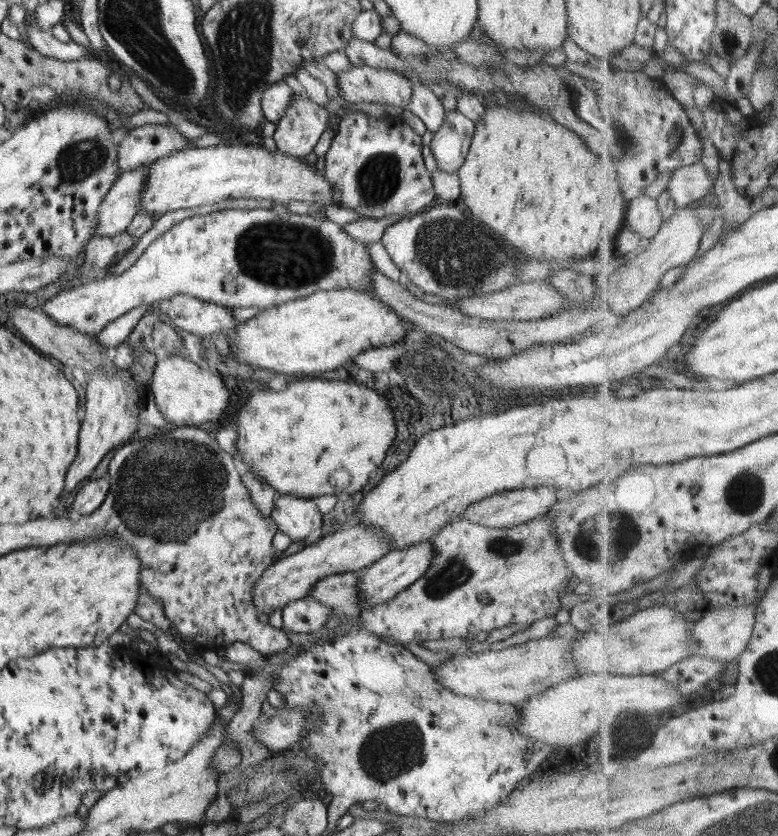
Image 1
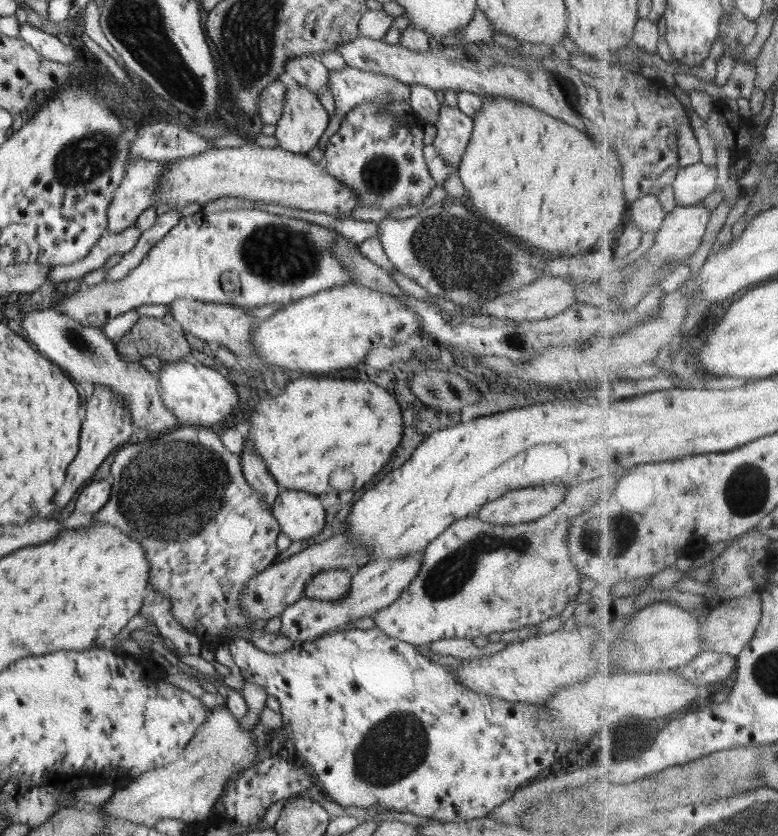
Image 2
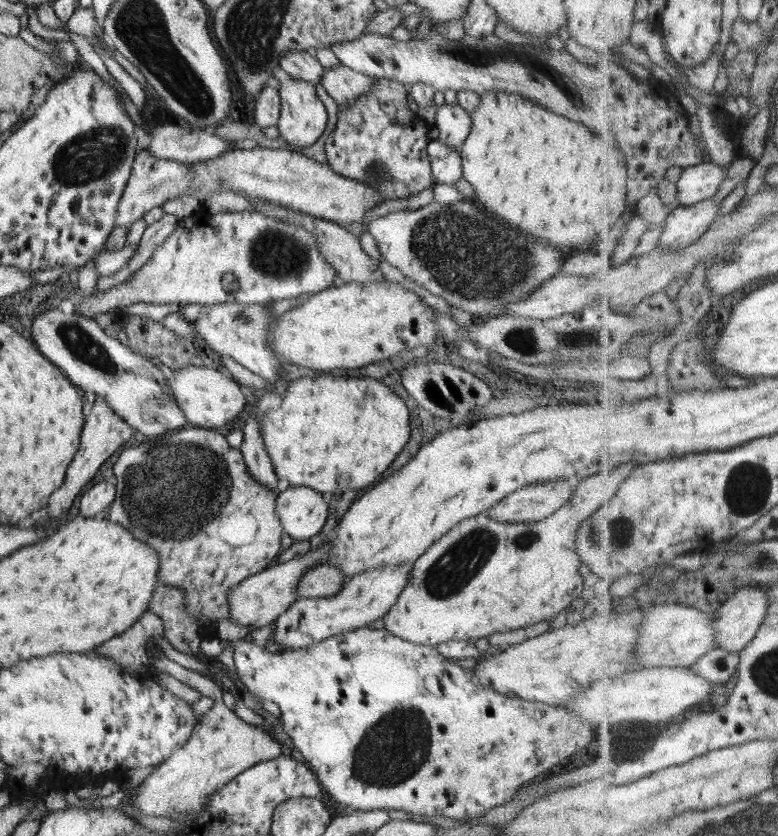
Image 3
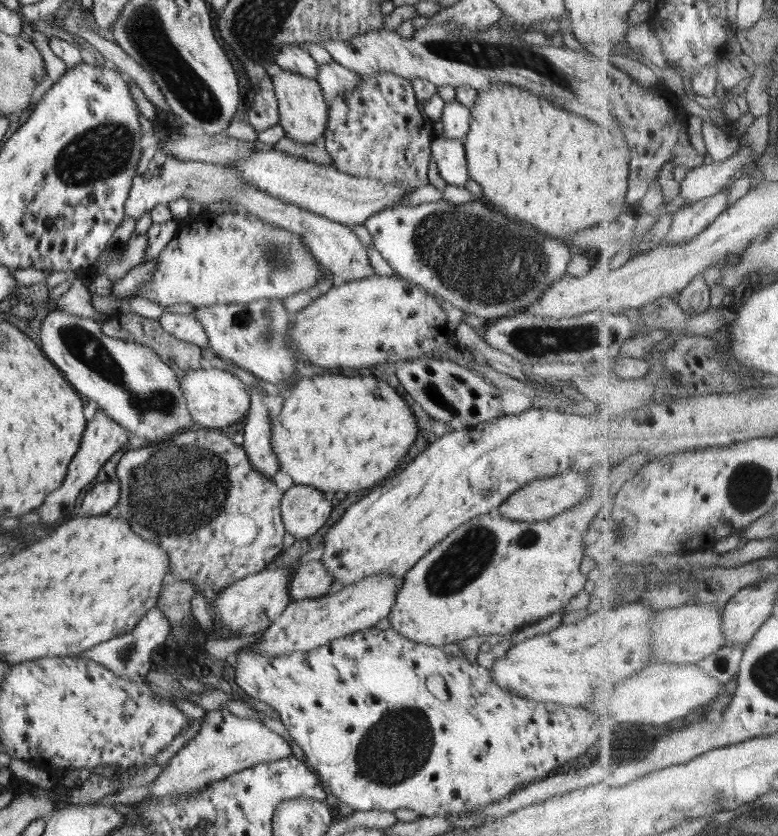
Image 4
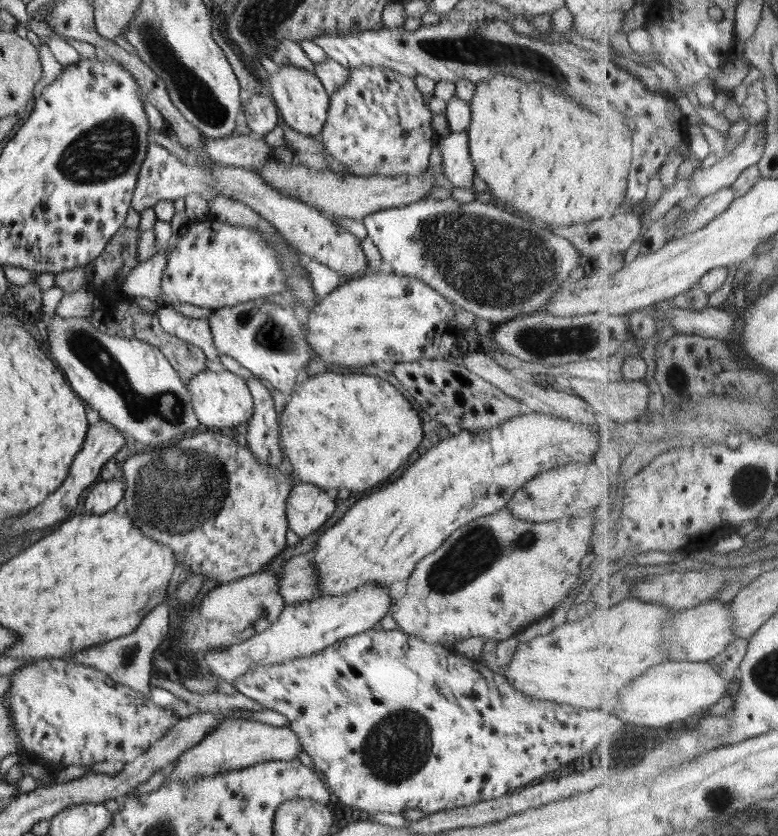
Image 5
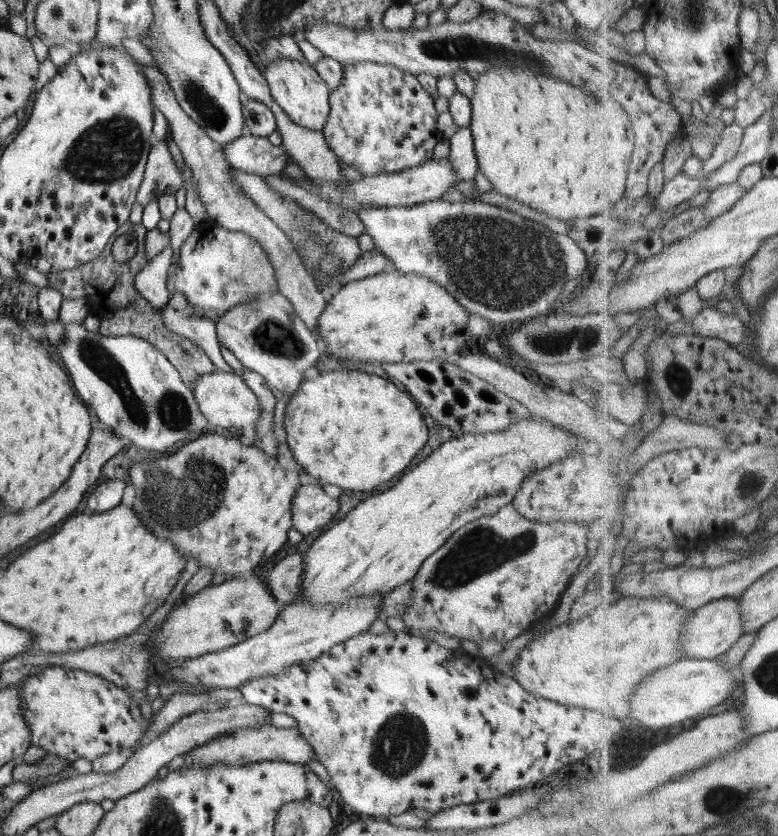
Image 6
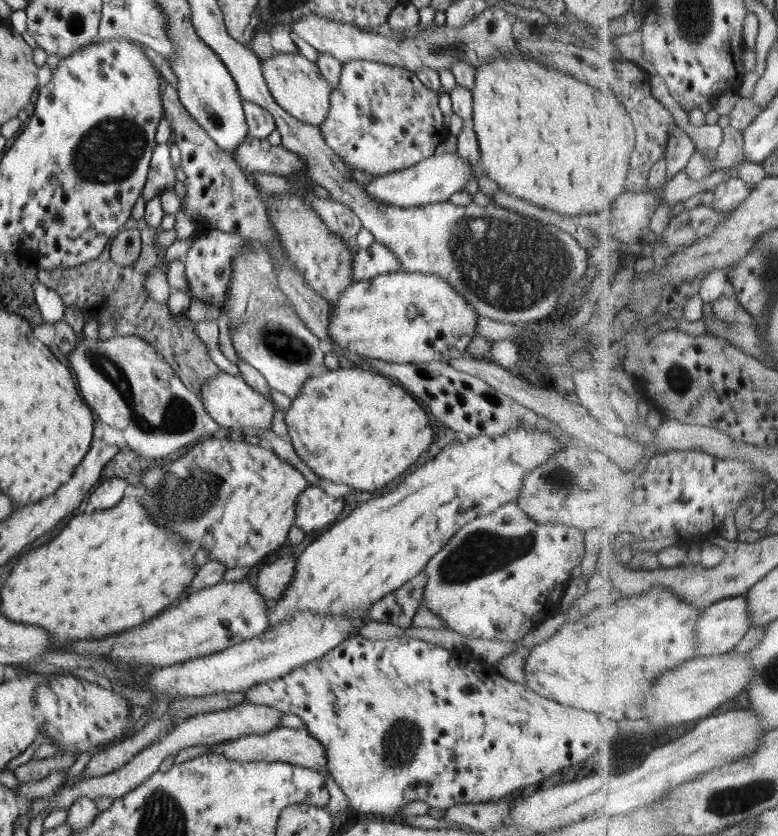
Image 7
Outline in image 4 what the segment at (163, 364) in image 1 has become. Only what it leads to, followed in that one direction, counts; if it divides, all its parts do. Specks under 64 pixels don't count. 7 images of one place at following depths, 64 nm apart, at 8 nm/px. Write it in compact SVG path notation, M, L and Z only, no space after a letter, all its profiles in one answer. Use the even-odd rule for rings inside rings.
M190 370L178 377L182 396L186 398L188 410L196 427L215 430L234 430L239 420L246 417L251 406L249 388L234 373L224 370Z

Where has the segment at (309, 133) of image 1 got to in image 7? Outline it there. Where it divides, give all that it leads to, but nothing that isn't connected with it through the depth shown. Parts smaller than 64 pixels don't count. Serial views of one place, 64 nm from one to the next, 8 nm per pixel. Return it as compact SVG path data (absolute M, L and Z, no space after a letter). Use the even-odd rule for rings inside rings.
M276 53L260 58L260 62L263 77L273 99L298 122L317 127L322 125L330 110L329 96L332 86L322 76L318 65L300 53Z

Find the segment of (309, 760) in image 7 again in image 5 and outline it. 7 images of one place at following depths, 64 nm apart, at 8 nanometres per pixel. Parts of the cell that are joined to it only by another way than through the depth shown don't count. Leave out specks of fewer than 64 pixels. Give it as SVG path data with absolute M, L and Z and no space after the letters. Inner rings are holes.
M225 716L221 720L221 724L215 726L200 742L194 744L188 750L185 750L177 757L177 763L174 771L170 776L165 778L163 783L168 781L189 781L190 779L197 779L204 775L215 775L225 770L240 770L246 767L257 765L261 762L268 761L288 761L298 759L298 755L303 751L302 743L295 735L295 732L288 726L277 727L261 723L256 720L243 718L229 718Z

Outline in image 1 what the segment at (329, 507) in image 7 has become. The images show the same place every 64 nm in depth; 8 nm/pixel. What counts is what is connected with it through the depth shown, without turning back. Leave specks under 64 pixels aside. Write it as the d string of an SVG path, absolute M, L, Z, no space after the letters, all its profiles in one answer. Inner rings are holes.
M278 494L271 512L278 530L290 536L292 541L302 543L312 530L324 528L322 516L312 497L302 498L295 494Z

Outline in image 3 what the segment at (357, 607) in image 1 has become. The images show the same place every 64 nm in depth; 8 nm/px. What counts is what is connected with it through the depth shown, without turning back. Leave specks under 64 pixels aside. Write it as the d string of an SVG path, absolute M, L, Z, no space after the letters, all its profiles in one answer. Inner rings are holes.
M330 564L312 565L305 572L297 584L298 598L332 597L348 582L341 570Z

